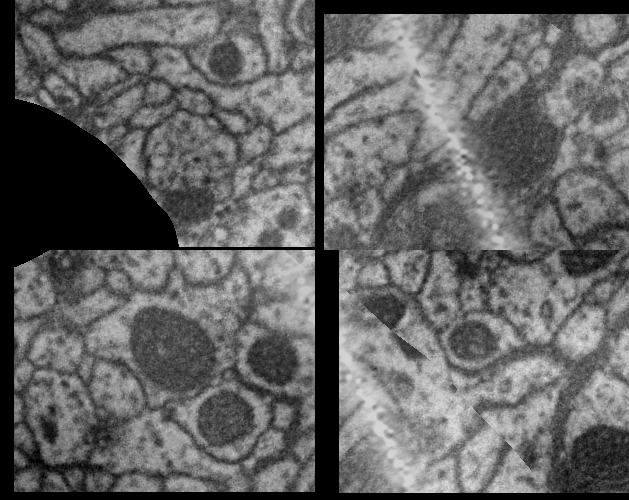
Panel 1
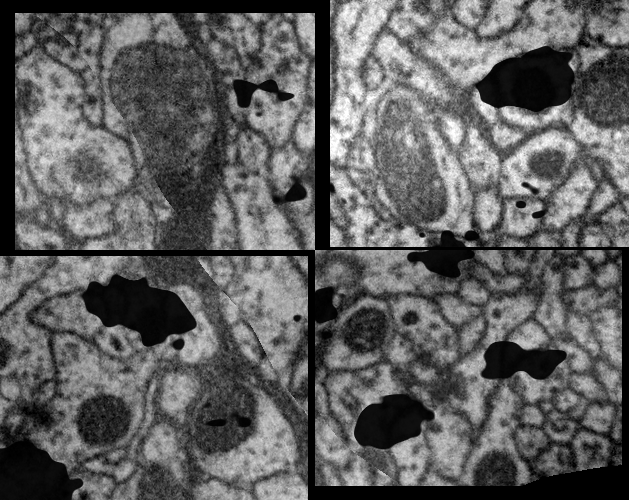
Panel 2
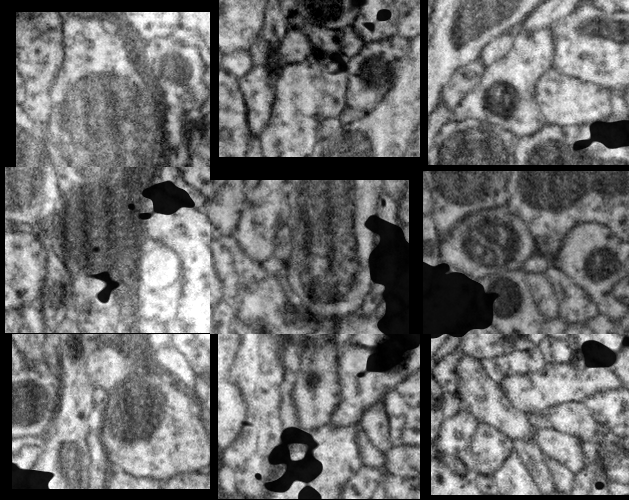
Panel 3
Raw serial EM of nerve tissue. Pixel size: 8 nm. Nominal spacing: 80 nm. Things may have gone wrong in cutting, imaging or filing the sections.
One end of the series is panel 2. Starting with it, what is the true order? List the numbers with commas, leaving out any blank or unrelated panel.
2, 1, 3

